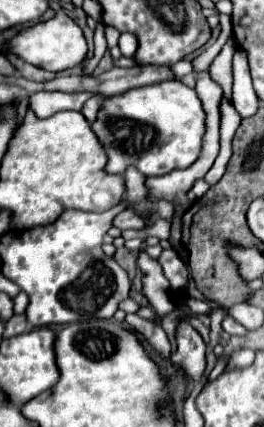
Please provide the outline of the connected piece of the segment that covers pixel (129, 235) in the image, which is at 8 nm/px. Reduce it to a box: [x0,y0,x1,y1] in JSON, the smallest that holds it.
[122,218,171,241]

